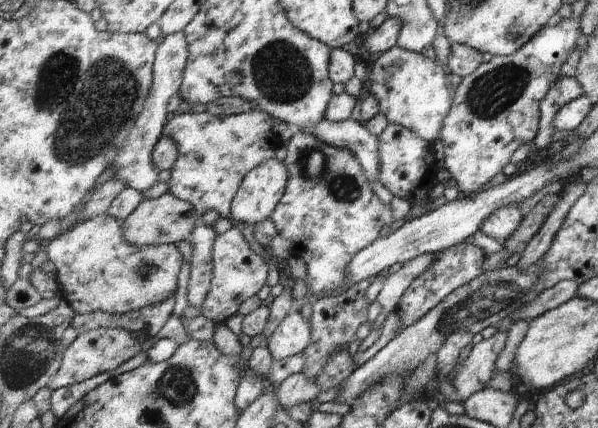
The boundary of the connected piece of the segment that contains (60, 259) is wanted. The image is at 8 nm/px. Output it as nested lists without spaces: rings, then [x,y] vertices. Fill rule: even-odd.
[[[109,213],[74,225],[64,233],[60,232],[50,242],[46,252],[48,259],[56,267],[63,299],[70,302],[77,314],[89,314],[98,310],[113,314],[128,314],[143,310],[145,307],[159,306],[174,298],[174,293],[178,289],[178,275],[185,261],[174,244],[138,247],[136,244],[128,243],[125,238],[125,220],[116,219]],[[145,266],[148,269],[147,274],[143,273]]]

